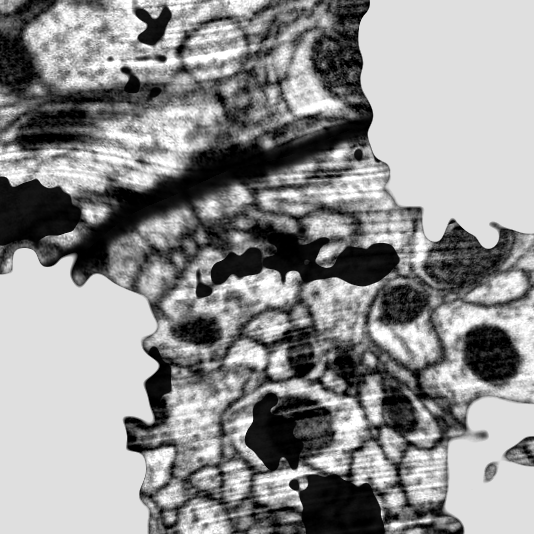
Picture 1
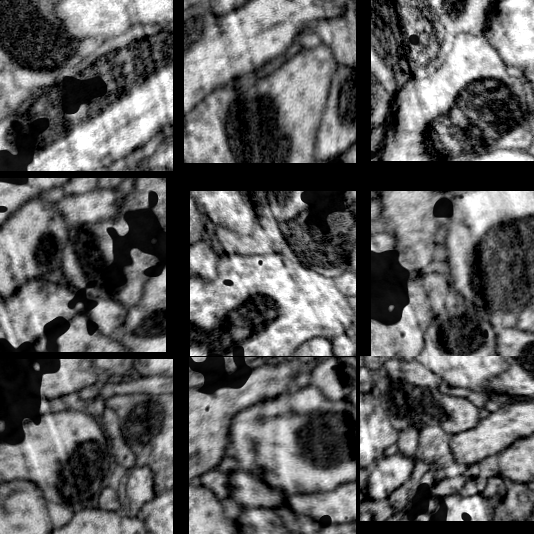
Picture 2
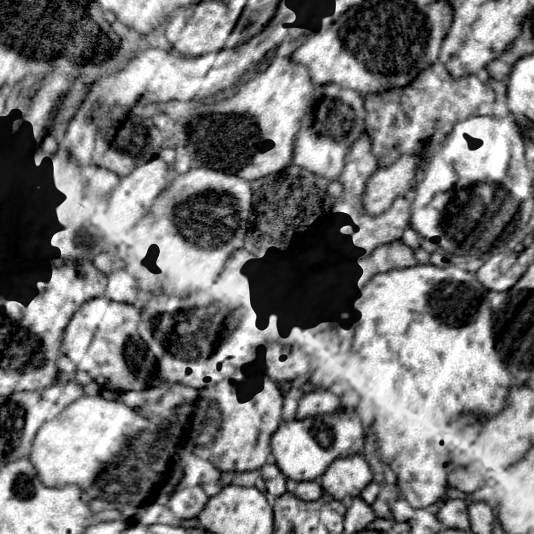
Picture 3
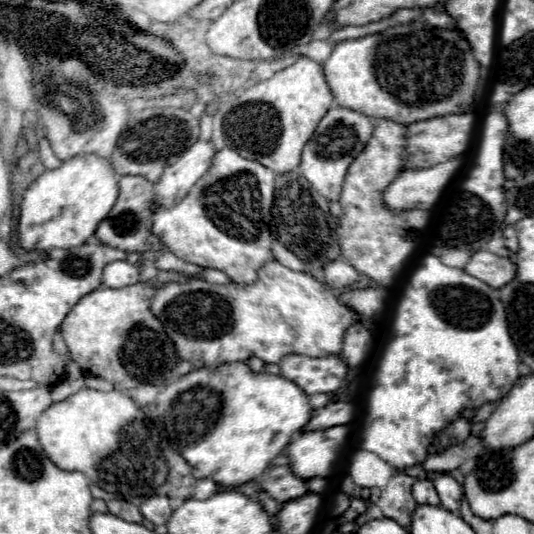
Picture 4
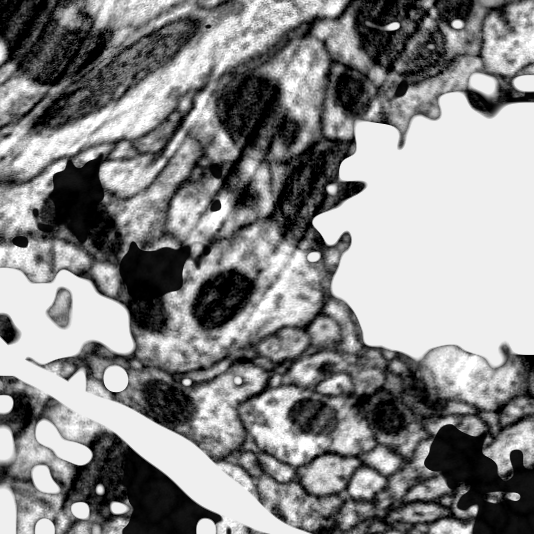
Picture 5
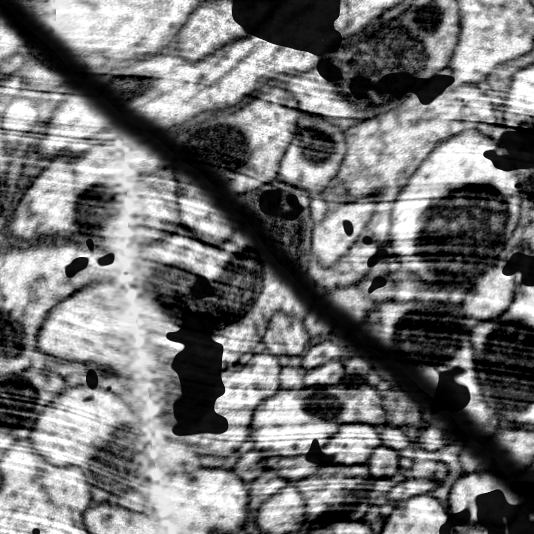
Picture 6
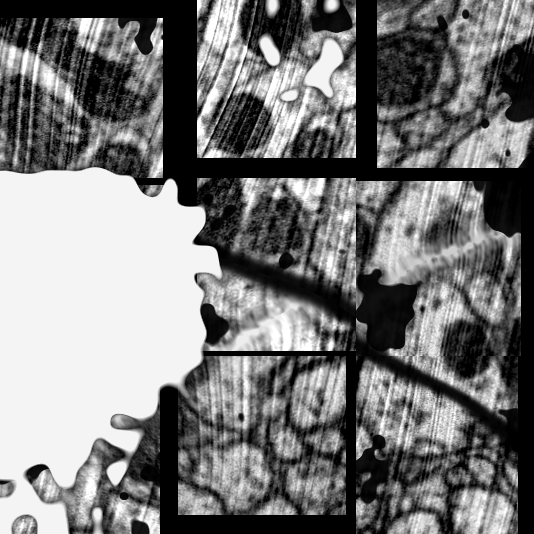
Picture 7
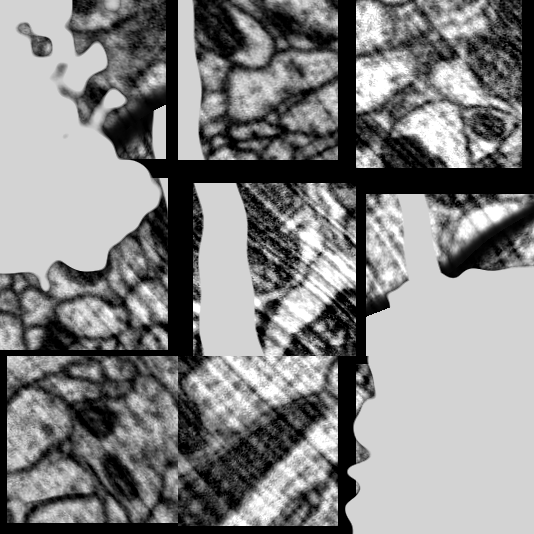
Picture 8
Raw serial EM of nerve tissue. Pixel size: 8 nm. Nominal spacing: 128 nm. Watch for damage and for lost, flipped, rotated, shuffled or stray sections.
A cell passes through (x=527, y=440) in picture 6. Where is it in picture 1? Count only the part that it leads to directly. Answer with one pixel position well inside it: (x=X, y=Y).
(x=429, y=478)

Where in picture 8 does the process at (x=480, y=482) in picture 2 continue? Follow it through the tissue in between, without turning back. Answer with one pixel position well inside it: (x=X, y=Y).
(x=258, y=145)

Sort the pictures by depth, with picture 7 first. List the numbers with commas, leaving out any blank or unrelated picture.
7, 4, 3, 6, 5, 2, 8, 1

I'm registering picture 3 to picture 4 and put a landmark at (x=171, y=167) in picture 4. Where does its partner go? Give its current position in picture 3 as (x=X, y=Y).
(x=143, y=172)

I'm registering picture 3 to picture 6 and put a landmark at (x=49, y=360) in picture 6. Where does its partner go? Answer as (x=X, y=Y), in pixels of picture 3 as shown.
(x=63, y=375)

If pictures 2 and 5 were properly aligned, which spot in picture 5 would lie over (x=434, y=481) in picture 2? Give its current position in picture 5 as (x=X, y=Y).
(x=427, y=501)

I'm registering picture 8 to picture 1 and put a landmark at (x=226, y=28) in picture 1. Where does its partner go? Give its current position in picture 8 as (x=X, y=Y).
(x=366, y=11)

